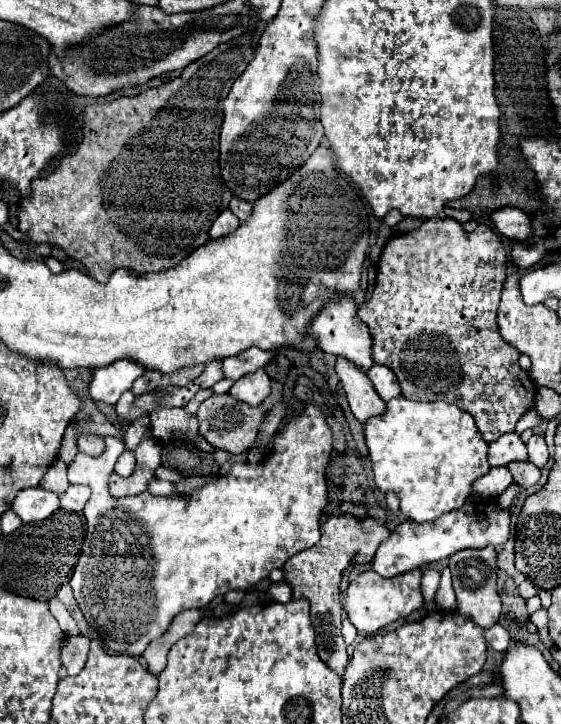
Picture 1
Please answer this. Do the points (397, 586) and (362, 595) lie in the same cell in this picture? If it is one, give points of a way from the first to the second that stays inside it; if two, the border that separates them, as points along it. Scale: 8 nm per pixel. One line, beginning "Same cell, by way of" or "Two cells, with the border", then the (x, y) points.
Same cell, by way of (381, 592)

